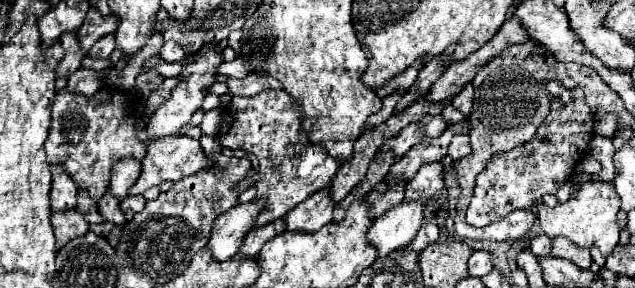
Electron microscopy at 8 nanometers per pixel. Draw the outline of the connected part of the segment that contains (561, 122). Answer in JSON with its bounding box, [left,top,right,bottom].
[467,82,595,226]

